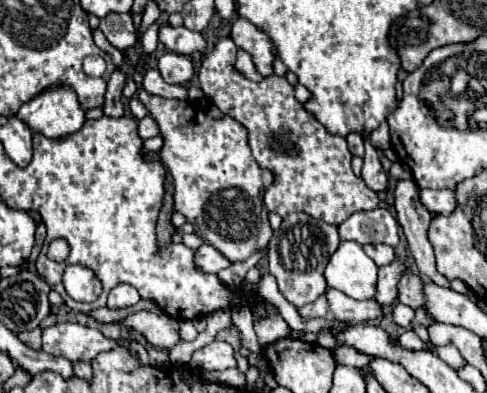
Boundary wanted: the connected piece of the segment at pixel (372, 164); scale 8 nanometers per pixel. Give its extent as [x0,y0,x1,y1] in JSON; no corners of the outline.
[361,140,387,192]

